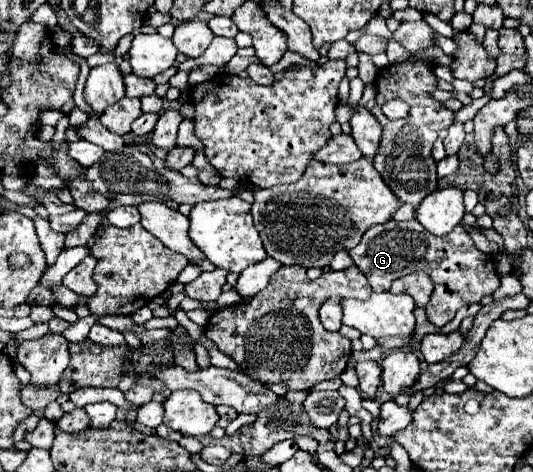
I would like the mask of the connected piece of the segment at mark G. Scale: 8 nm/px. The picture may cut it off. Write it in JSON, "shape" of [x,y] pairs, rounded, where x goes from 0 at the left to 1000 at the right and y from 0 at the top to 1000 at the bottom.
{"shape":[[[732,464],[720,477],[694,481],[683,494],[679,511],[664,528],[657,528],[657,544],[687,583],[705,621],[732,612],[732,600],[762,578],[799,578],[814,600],[814,655],[807,655],[811,663],[799,667],[818,693],[833,693],[841,680],[852,676],[863,650],[901,642],[904,629],[923,625],[938,608],[927,549],[893,528],[886,502],[867,477],[852,481],[848,498],[818,502],[803,494],[780,464],[758,472]]]}

